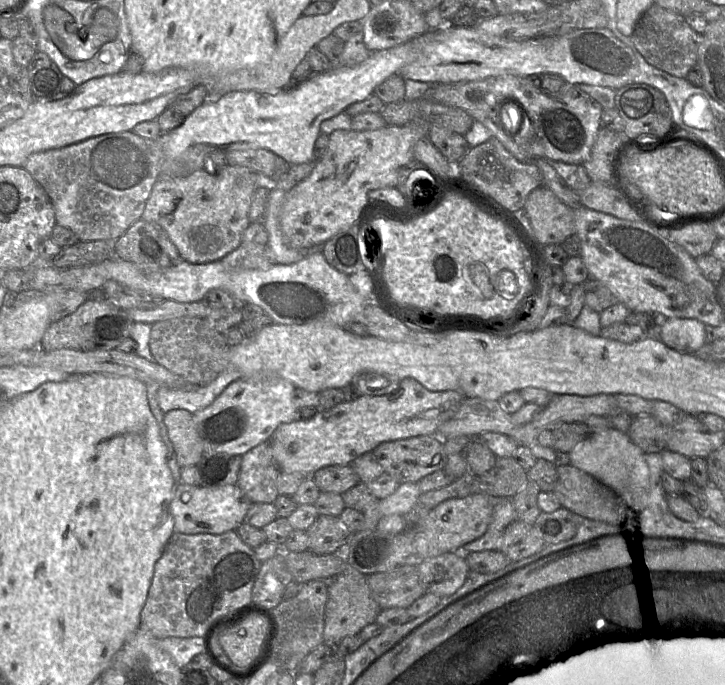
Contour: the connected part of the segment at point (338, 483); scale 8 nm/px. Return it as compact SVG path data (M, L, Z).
M351 464L330 465L314 472L311 477L321 492L342 494L360 482Z

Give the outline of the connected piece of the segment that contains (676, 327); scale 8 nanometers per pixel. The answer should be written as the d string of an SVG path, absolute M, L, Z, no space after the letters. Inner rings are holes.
M667 318L659 328L659 339L669 348L694 354L707 342L705 324L692 318Z

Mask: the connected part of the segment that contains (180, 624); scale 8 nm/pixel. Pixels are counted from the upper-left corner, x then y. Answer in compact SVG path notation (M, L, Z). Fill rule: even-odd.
M236 530L222 534L174 532L155 564L151 586L141 611L140 627L149 630L155 638L204 636L212 625L252 601L252 590L261 563L253 548L243 542Z

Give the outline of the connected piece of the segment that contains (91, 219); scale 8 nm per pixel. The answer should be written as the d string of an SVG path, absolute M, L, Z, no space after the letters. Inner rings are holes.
M132 130L125 132L116 132L104 134L89 138L82 142L71 144L62 148L50 149L46 151L31 154L23 168L36 180L36 182L45 190L50 198L55 211L56 224L71 230L79 239L78 242L88 241L116 241L122 236L128 228L141 218L147 199L150 196L152 187L156 180L161 176L162 170L162 145L159 139L147 139L135 134Z

